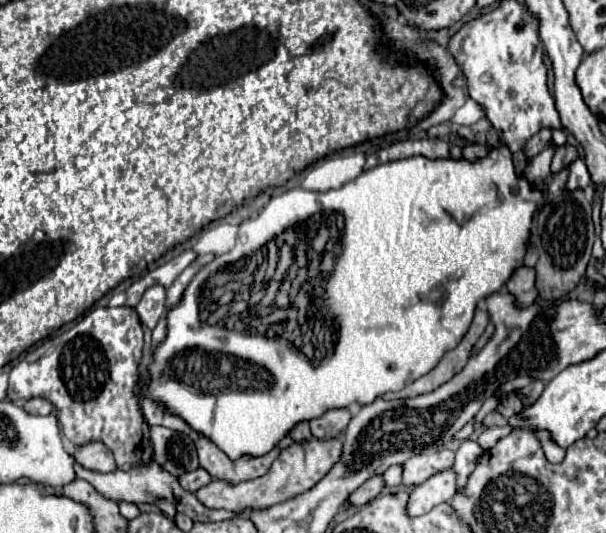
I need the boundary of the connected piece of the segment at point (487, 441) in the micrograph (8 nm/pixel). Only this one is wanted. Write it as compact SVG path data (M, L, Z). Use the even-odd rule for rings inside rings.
M503 426L503 428L487 428L487 430L479 436L479 446L481 446L483 450L489 450L499 438L507 436L511 430L515 430L515 428L511 428L511 426Z

